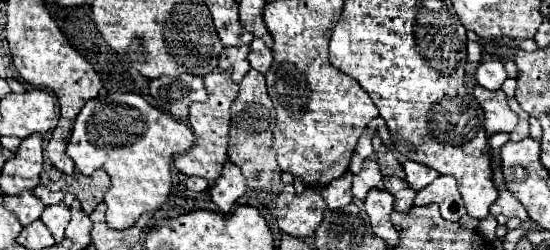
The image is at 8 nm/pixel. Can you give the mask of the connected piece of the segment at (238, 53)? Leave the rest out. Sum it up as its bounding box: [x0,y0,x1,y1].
[220,45,250,83]

